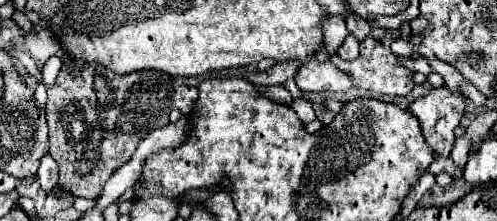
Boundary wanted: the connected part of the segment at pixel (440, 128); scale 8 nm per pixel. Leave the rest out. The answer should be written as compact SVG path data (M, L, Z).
M447 84L431 88L425 96L411 102L409 112L419 118L423 136L437 156L449 156L449 152L453 148L453 142L455 142L455 132L453 130L459 126L459 122L463 118L463 112L465 112L465 106L467 106L467 96L461 90L447 88Z

